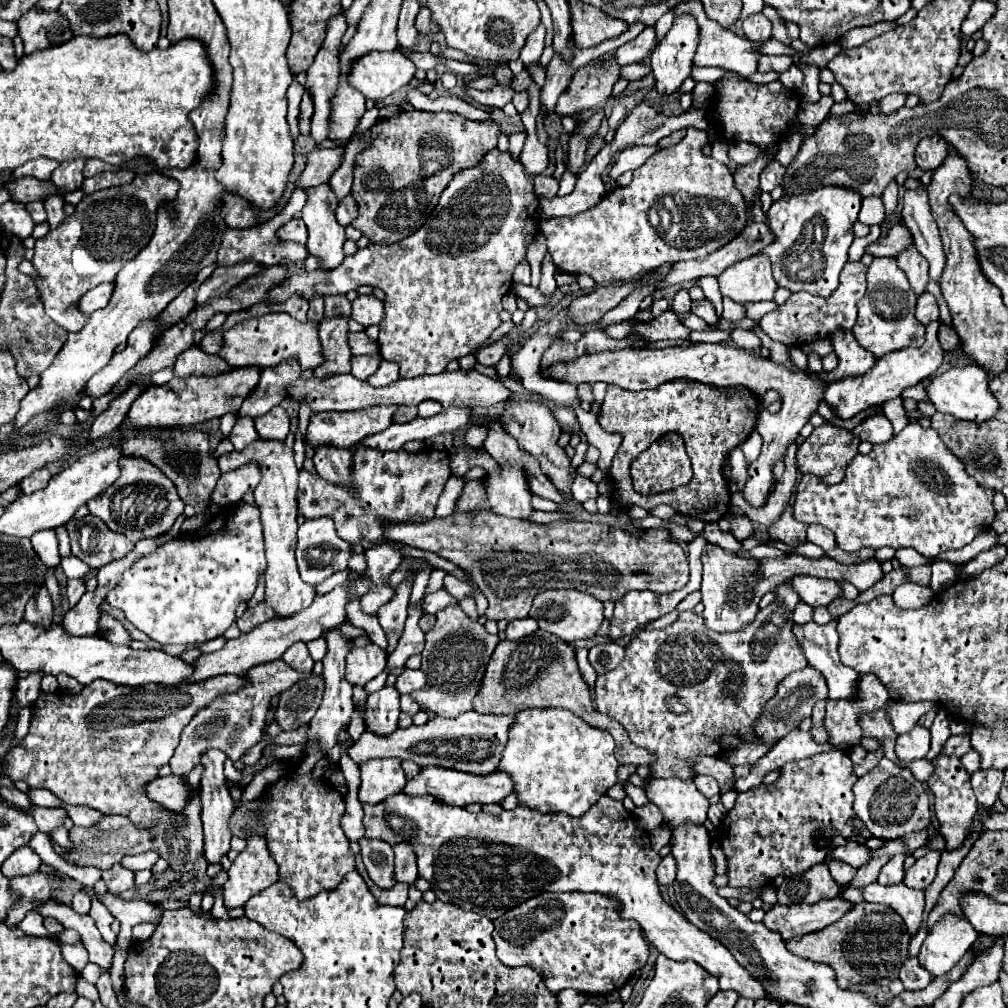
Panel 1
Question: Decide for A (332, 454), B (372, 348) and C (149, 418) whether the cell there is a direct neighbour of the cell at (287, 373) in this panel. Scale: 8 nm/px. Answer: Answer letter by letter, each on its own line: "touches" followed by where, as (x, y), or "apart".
A: apart
B: apart
C: touches (250, 392)

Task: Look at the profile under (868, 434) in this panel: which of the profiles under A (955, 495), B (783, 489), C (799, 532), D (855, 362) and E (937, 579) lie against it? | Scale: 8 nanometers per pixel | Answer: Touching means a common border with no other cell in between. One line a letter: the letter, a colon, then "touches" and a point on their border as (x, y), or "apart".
A: touches (884, 442)
B: apart
C: apart
D: apart
E: apart

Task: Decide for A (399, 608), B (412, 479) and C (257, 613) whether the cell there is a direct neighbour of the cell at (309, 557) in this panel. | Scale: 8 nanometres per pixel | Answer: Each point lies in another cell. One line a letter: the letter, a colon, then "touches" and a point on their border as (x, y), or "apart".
A: apart
B: touches (334, 525)
C: apart

